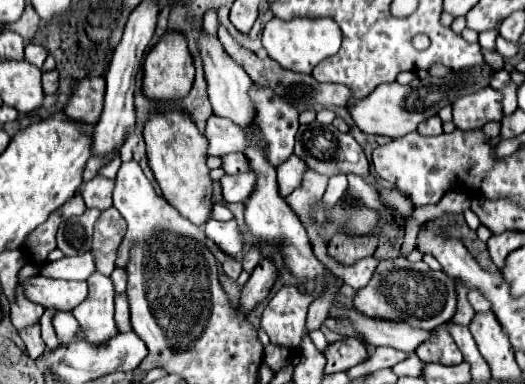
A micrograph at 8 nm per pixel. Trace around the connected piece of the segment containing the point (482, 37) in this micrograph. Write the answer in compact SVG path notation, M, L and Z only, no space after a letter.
M481 32L479 34L479 44L481 44L481 48L485 48L485 50L489 50L489 52L495 52L497 48L495 48L495 38L499 36L499 32Z

